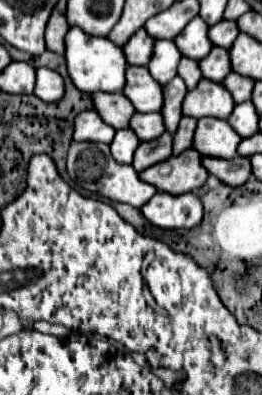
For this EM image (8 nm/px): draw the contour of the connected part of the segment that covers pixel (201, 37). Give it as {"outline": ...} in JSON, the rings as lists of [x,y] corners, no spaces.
{"outline":[[[196,16],[194,20],[190,20],[190,24],[174,38],[178,50],[184,56],[190,56],[192,60],[202,60],[204,56],[208,56],[208,52],[212,50],[212,42],[208,38],[208,24]]]}

